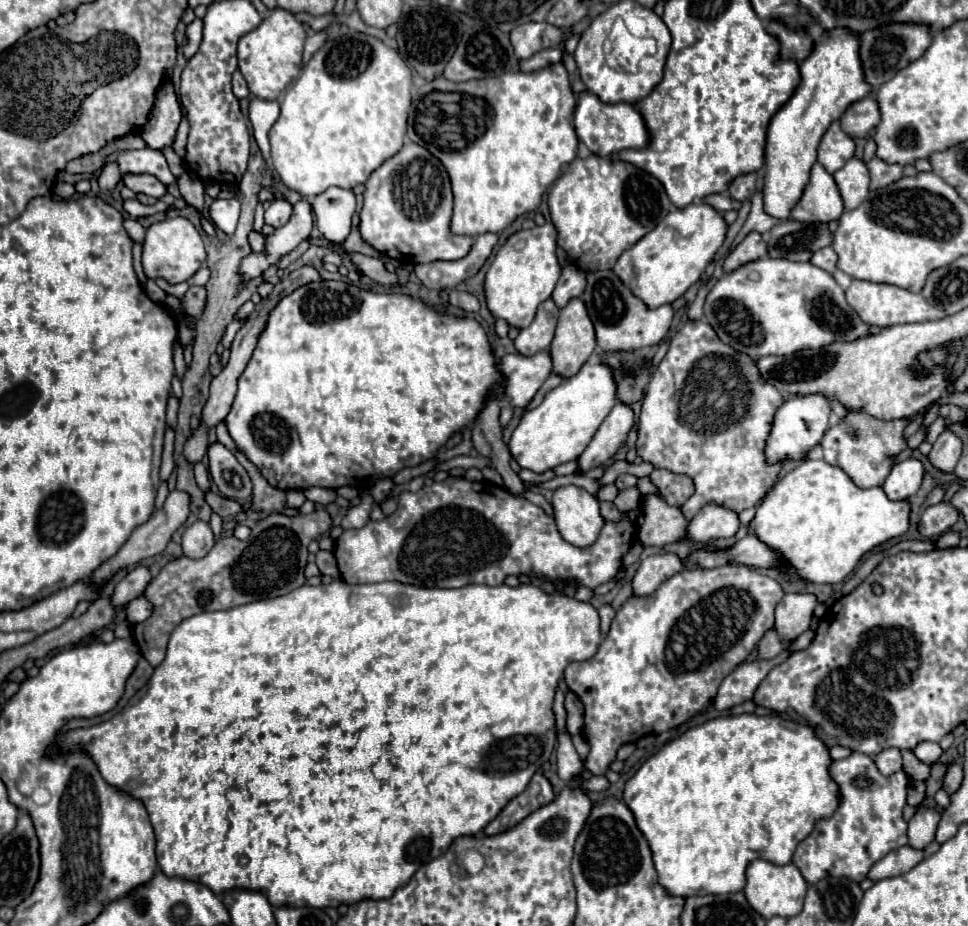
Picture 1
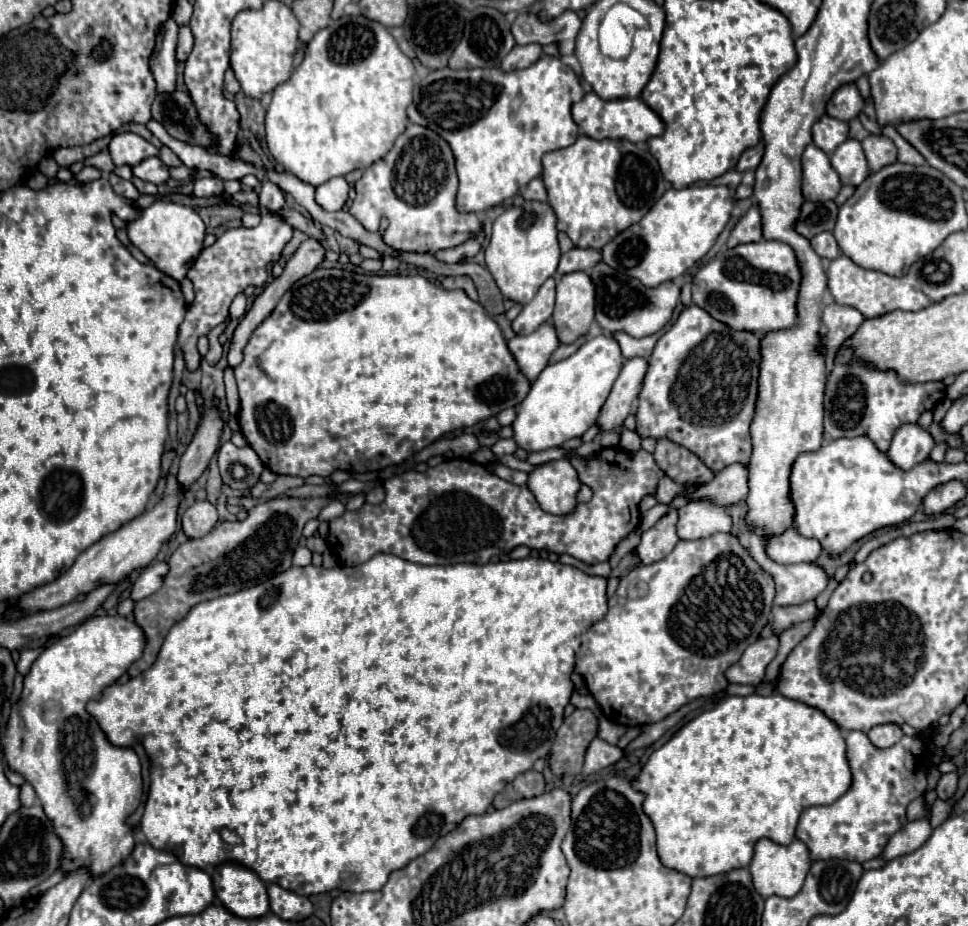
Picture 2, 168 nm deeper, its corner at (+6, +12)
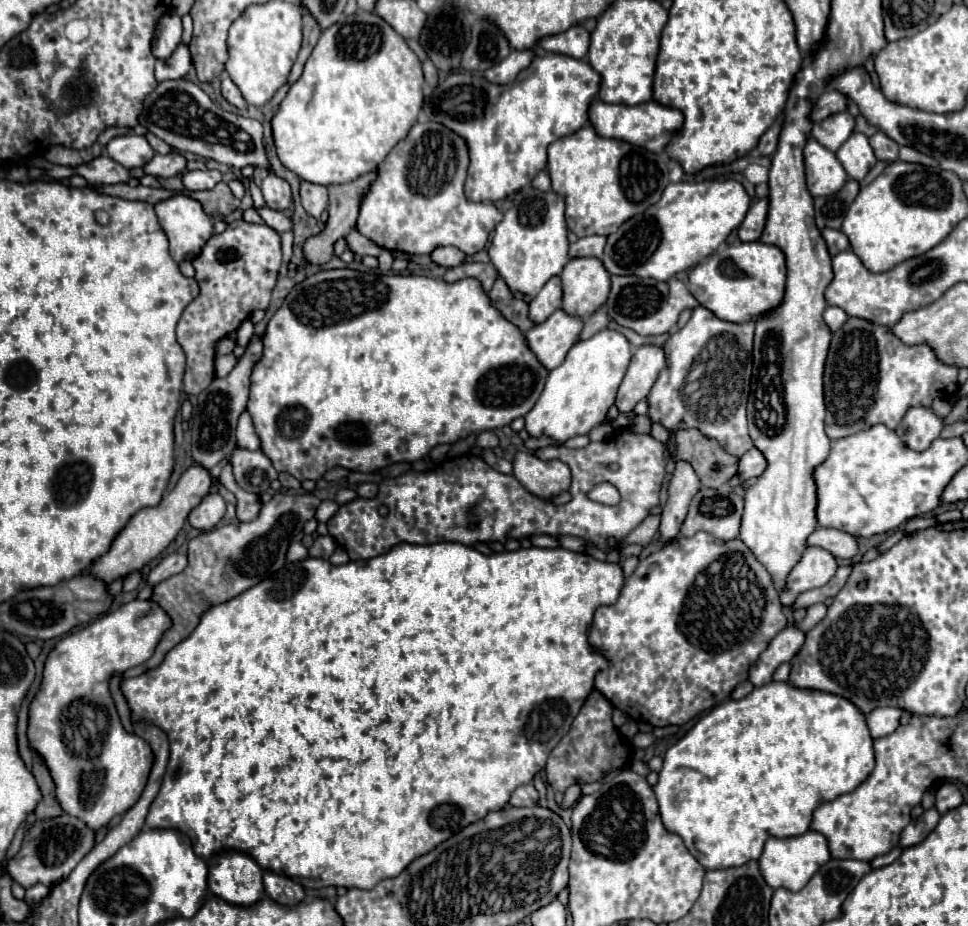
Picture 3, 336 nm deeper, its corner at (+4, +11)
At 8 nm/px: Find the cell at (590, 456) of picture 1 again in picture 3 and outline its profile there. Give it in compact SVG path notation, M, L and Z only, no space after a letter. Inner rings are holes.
M643 345L633 353L615 399L615 407L619 409L619 413L631 413L631 409L647 397L663 367L665 355L661 347Z

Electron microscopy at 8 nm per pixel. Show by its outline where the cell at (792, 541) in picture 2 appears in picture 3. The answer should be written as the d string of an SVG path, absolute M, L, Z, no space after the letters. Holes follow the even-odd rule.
M815 529L815 533L811 533L811 537L807 539L807 547L811 545L819 545L833 557L841 559L853 559L857 555L857 539L837 529Z

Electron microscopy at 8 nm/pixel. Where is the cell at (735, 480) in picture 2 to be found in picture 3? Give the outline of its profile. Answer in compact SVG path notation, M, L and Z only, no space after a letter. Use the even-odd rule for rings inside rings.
M749 449L741 459L739 459L739 469L737 469L737 475L741 477L741 479L753 479L753 477L757 477L757 475L761 475L763 473L763 469L765 469L765 457L761 455L761 451L759 449Z

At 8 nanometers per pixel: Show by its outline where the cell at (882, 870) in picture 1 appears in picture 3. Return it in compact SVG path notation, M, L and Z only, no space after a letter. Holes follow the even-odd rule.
M935 809L925 811L917 821L909 823L903 833L901 833L901 847L911 847L917 845L919 841L923 841L939 823L939 813Z

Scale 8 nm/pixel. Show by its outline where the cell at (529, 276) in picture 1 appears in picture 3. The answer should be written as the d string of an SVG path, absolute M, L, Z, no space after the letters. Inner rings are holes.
M529 185L515 195L513 207L503 215L503 221L495 227L495 235L489 247L491 263L495 265L497 273L503 277L511 291L535 297L535 293L539 293L539 289L551 277L559 275L569 263L567 225L563 211L565 203L553 191L543 193Z

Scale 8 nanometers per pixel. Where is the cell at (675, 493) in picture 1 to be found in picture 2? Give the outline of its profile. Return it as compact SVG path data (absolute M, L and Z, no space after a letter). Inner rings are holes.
M657 440L657 448L653 452L657 466L675 482L695 482L695 484L707 484L715 478L715 472L707 468L691 450L685 446L679 446L671 440Z

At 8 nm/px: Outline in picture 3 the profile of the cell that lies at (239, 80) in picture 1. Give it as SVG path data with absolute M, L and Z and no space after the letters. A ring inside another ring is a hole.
M225 75L223 77L223 81L221 81L221 91L223 91L223 97L229 101L229 103L233 103L235 107L239 107L239 109L243 109L247 103L245 103L245 99L243 99L243 95L241 95L241 91L239 91L239 87Z

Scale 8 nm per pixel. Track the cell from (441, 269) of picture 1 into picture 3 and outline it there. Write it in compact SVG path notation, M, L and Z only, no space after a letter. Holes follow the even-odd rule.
M439 247L431 253L431 259L433 263L437 265L443 265L443 267L455 267L455 265L461 265L465 261L465 253L457 247Z

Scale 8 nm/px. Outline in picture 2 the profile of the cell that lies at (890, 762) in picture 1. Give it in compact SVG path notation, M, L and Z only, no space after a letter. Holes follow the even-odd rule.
M877 724L869 730L869 738L873 740L873 744L877 744L877 748L889 748L893 744L897 744L897 740L901 740L903 732L899 724Z

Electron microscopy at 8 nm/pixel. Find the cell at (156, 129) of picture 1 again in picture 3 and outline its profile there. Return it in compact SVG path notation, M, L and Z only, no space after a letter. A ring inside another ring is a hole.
M167 13L157 23L153 53L157 59L169 59L179 43L181 43L181 17L175 13Z

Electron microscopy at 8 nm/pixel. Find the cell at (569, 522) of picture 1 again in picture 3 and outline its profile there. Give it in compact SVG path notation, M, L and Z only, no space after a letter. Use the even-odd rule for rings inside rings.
M517 453L513 459L513 475L519 483L539 499L551 501L571 485L571 471L563 461L541 461L529 453Z

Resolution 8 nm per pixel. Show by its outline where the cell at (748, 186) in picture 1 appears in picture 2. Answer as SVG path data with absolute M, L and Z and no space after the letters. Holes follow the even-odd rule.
M759 142L757 146L745 150L745 152L741 154L741 158L739 158L737 170L739 170L739 172L745 172L745 170L757 168L759 162L761 162L761 158L763 158L763 152L765 152L765 144L763 144L763 142Z

